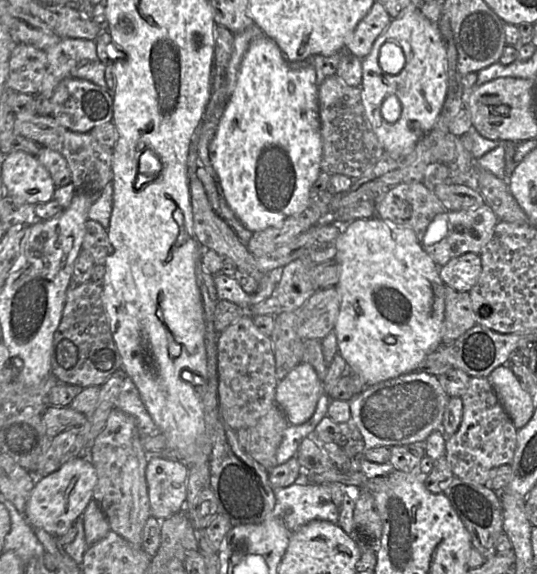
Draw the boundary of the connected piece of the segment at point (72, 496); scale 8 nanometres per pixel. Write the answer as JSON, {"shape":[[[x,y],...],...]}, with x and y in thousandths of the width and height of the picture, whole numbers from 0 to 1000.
{"shape":[[[143,794],[119,807],[108,819],[67,836],[67,843],[56,861],[48,880],[45,899],[60,920],[76,920],[97,934],[110,937],[119,932],[140,911],[147,899],[153,899],[164,876],[175,869],[173,854],[179,845],[179,821],[164,794]]]}

